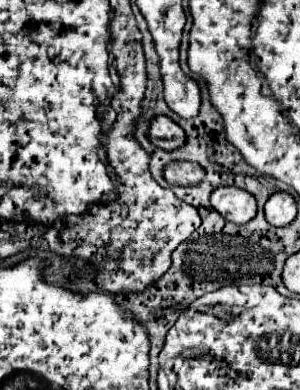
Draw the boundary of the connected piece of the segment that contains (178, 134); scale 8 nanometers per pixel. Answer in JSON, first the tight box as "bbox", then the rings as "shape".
{"bbox":[149,116,187,152],"shape":[[[157,116],[157,118],[151,120],[149,136],[151,136],[151,142],[157,148],[163,148],[163,150],[169,150],[169,152],[177,150],[179,146],[183,146],[183,142],[187,142],[187,136],[183,134],[183,128],[177,126],[167,116]]]}

